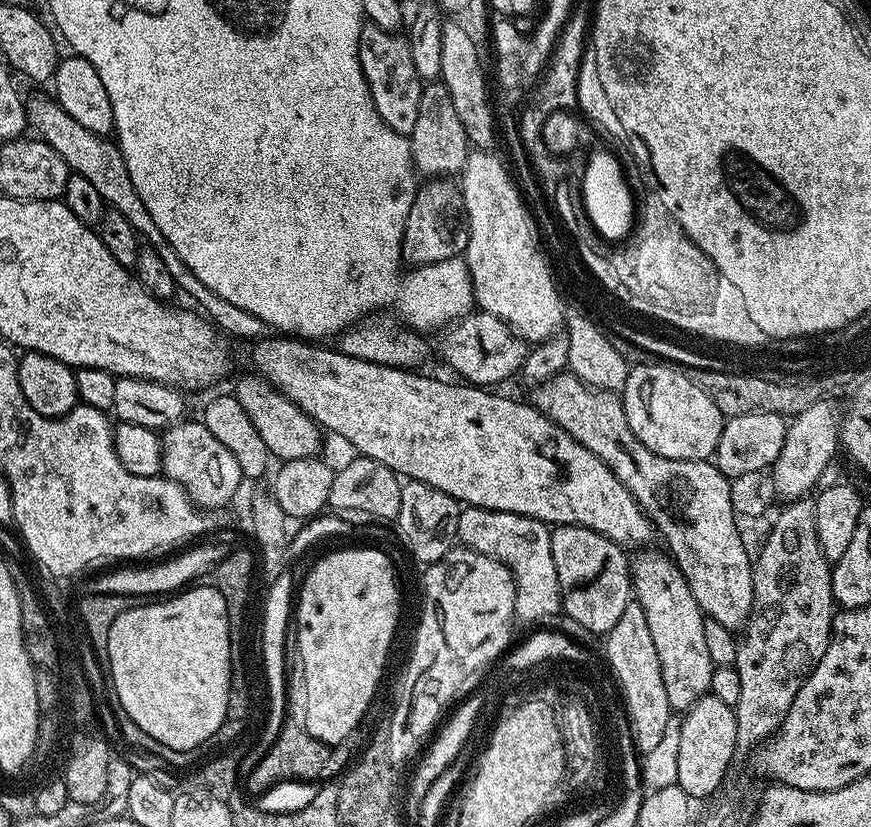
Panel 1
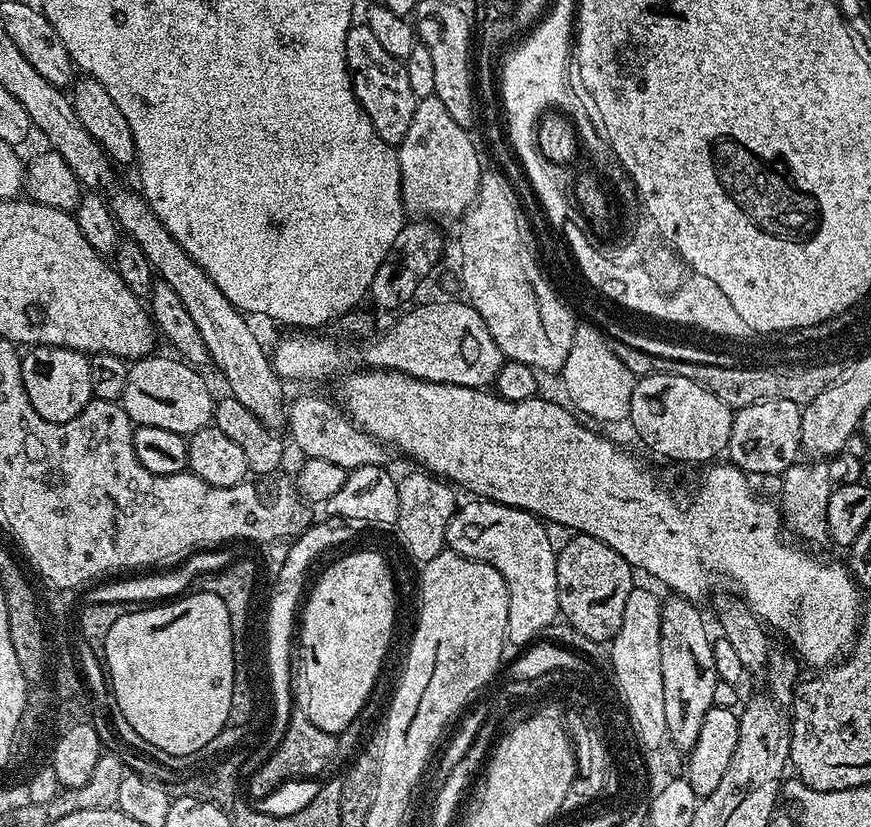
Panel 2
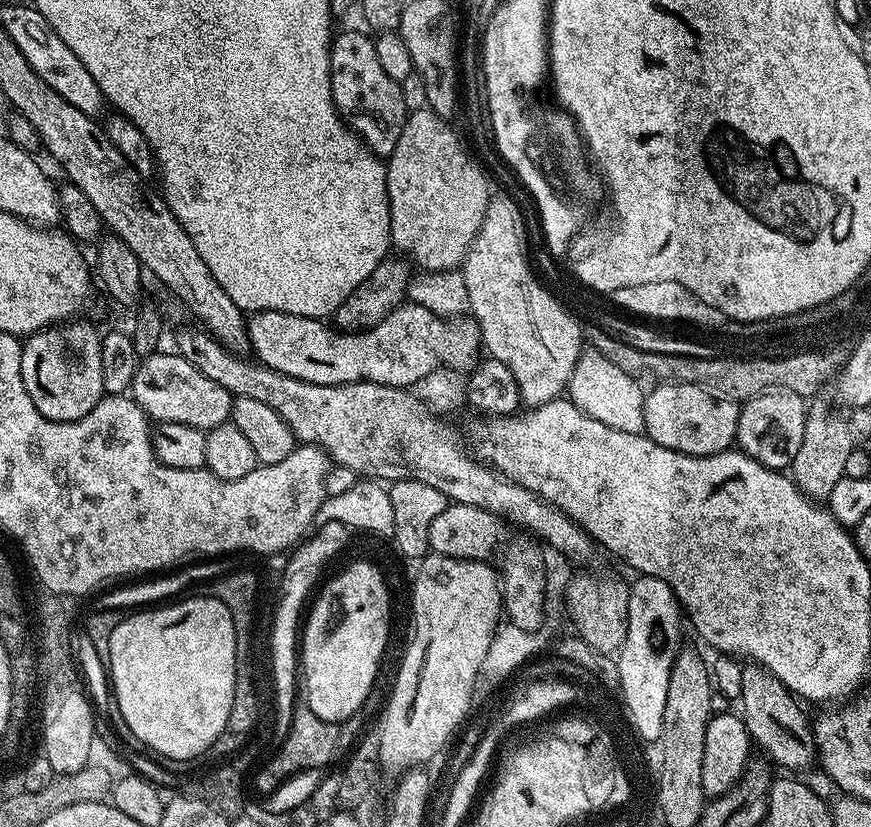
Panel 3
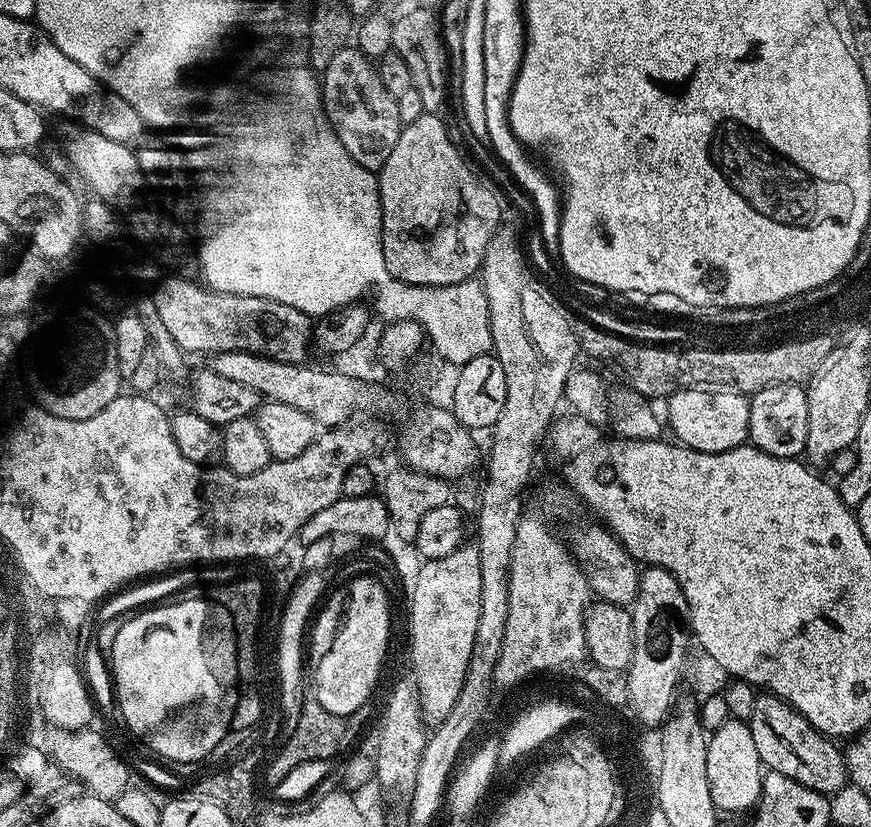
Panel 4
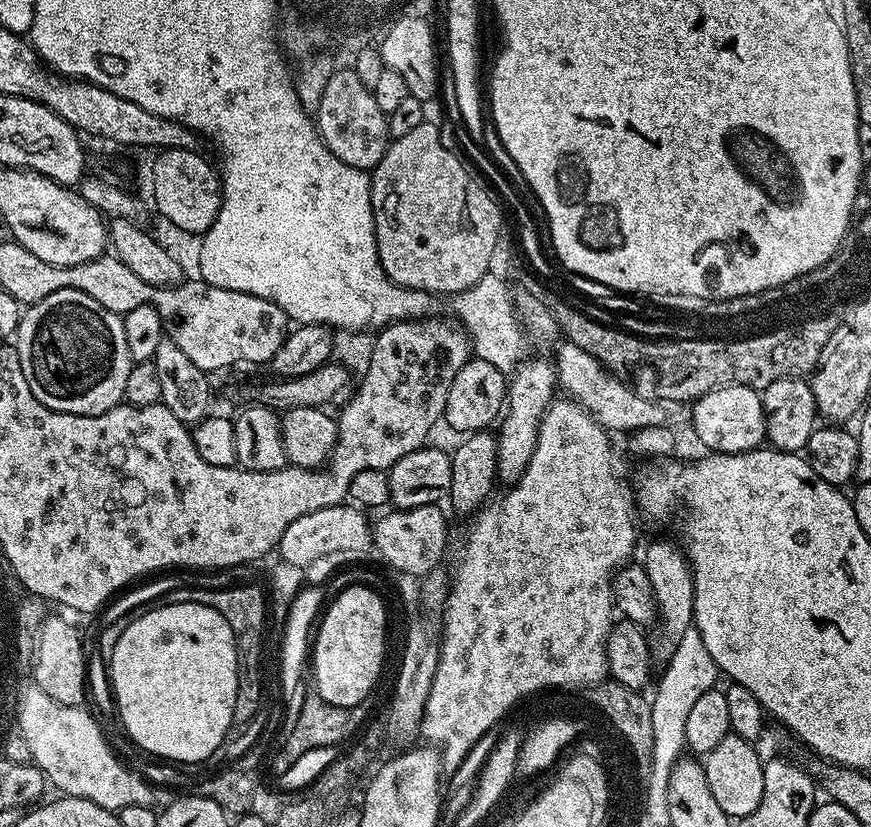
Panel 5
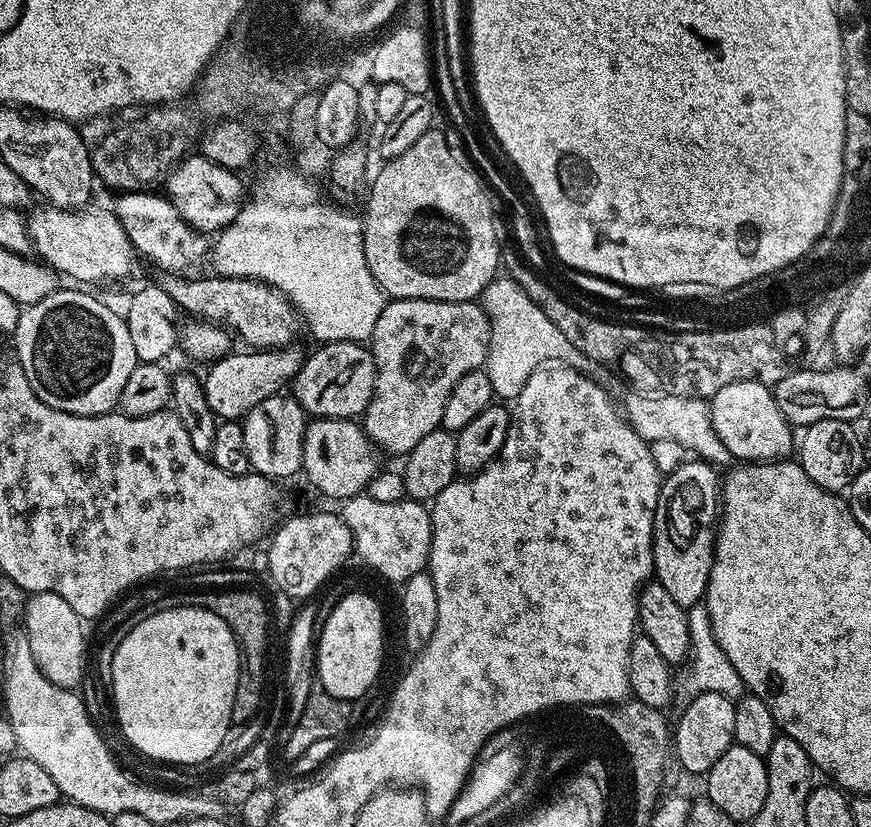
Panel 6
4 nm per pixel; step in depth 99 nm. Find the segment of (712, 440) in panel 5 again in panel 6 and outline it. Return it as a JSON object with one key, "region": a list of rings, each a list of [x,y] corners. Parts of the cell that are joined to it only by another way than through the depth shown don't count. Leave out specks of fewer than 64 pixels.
{"region":[[[735,380],[730,382],[730,386],[722,386],[722,390],[718,390],[718,394],[710,397],[708,409],[714,426],[714,434],[718,434],[718,438],[722,438],[722,446],[726,446],[726,450],[730,450],[730,454],[737,461],[763,462],[788,458],[793,455],[793,425],[789,424],[788,419],[782,414],[773,389],[769,385],[759,384],[757,380]]]}

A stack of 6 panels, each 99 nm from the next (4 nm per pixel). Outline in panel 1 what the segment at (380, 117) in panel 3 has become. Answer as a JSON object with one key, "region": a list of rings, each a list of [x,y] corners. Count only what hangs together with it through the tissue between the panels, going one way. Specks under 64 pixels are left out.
{"region":[[[365,23],[358,38],[358,62],[374,98],[374,110],[382,114],[382,122],[398,134],[411,137],[418,122],[418,102],[422,102],[422,90],[425,81],[421,80],[418,70],[414,68],[414,58],[410,54],[407,39],[399,31],[387,32],[377,24]]]}

